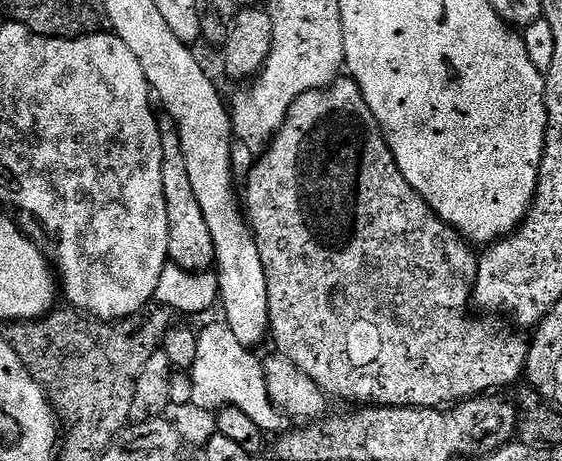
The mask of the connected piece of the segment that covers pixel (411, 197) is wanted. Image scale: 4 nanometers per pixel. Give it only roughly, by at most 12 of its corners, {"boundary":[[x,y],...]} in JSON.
{"boundary":[[349,76],[246,178],[277,353],[442,408],[526,373]]}

